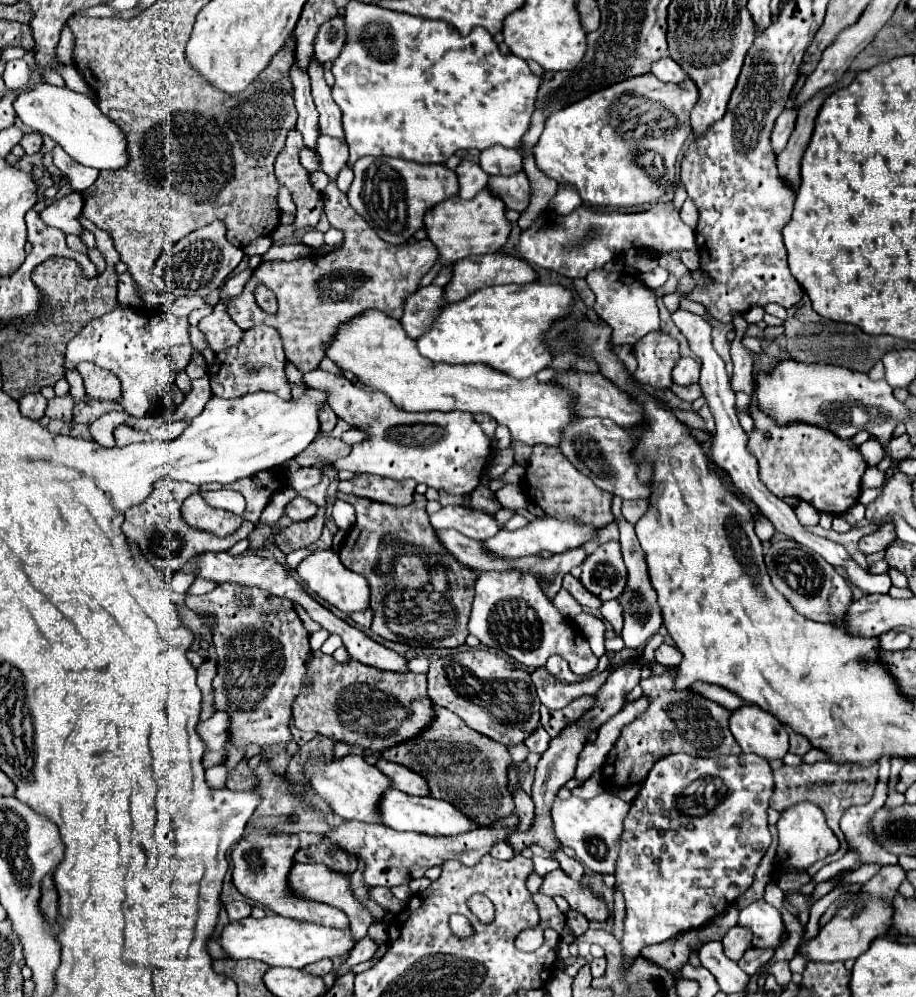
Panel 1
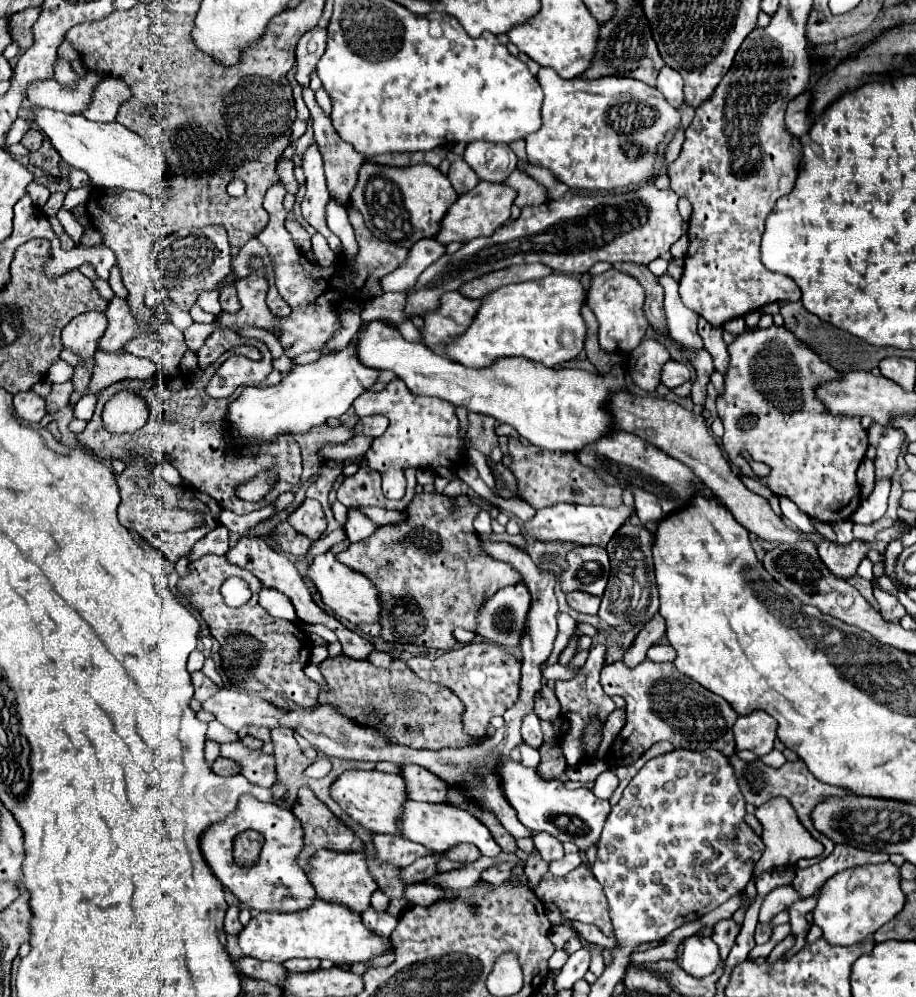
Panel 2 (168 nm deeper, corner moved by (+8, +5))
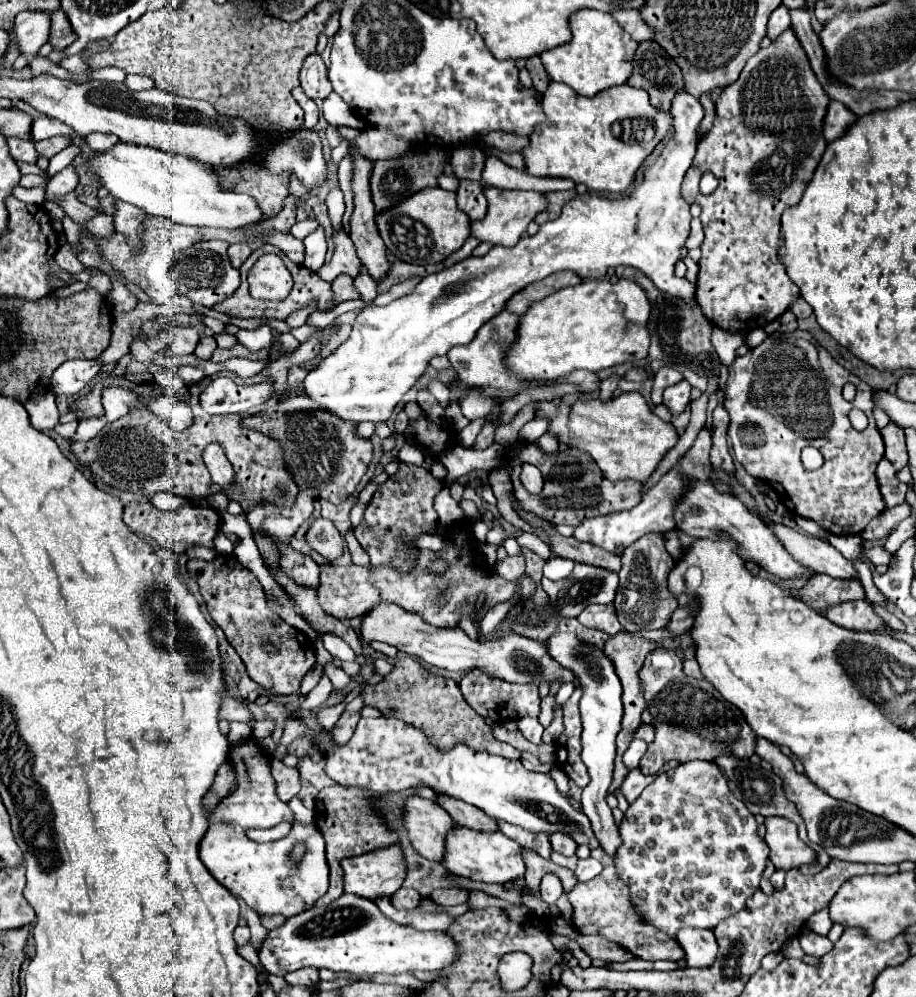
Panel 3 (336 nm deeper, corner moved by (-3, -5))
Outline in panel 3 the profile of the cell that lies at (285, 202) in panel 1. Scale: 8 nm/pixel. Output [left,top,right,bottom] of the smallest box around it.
[248,254,286,300]

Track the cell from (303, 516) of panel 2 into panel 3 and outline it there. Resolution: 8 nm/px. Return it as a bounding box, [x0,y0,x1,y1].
[306,518,344,562]

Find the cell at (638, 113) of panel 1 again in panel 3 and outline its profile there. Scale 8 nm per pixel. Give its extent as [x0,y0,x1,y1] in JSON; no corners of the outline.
[520,82,670,192]

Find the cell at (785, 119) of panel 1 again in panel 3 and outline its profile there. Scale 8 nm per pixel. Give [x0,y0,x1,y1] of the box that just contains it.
[824,102,858,142]

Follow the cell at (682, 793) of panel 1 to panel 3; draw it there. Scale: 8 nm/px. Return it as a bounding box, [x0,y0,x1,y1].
[614,760,768,936]

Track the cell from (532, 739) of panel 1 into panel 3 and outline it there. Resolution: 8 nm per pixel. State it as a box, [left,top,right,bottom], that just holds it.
[518,716,544,744]

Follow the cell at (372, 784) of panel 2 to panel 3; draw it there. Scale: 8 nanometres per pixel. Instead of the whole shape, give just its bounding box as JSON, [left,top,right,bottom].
[404,796,456,862]

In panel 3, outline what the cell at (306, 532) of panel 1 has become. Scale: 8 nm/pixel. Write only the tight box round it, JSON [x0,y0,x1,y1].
[280,544,320,588]

